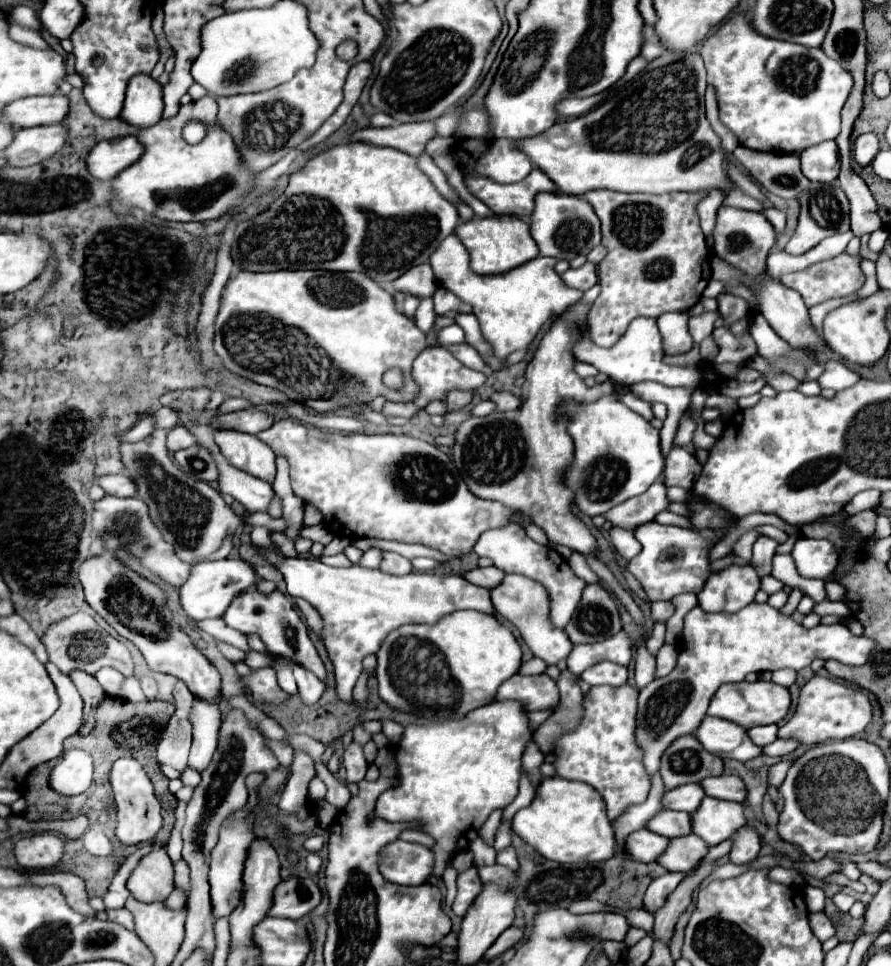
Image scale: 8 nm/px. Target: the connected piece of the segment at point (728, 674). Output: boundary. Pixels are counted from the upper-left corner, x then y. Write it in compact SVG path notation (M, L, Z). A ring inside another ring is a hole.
M751 602L743 610L735 614L705 614L699 606L693 608L685 616L685 628L679 642L679 658L673 672L665 678L653 680L639 692L639 710L637 710L637 730L635 740L643 750L643 764L651 778L651 792L647 800L639 806L627 806L627 810L615 818L613 828L617 836L617 854L627 856L627 836L635 830L647 828L647 822L659 814L663 808L661 798L665 794L665 786L659 774L659 762L663 750L685 734L693 734L701 720L705 718L711 696L721 684L741 682L749 672L765 672L765 670L781 670L793 668L801 670L809 666L813 660L839 660L851 666L863 666L873 654L875 642L865 636L853 636L847 626L831 624L831 626L815 626L805 630L791 616L783 616L777 608L769 604Z

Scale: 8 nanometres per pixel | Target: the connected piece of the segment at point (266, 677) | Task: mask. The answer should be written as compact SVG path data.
M259 668L247 676L241 676L241 686L249 690L257 702L265 704L283 704L289 696L279 688L273 668Z

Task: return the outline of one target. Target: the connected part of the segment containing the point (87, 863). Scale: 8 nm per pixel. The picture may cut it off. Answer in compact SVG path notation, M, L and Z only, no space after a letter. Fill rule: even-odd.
M67 840L65 844L65 856L61 864L55 870L61 872L73 872L87 884L89 896L103 896L111 884L111 878L119 870L119 864L133 852L135 848L123 848L117 846L113 854L109 856L93 856L83 848L83 842L79 840Z

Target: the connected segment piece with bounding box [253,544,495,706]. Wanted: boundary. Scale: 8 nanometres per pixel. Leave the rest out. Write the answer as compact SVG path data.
M253 544L253 548L263 560L283 574L291 596L303 598L319 610L323 618L323 644L335 666L337 696L349 706L355 706L353 688L363 670L361 660L369 654L377 654L383 638L387 638L391 630L397 630L403 624L435 624L437 618L455 610L495 612L489 590L473 586L460 575L411 572L407 576L391 576L381 570L367 570L361 566L333 568L317 558L285 558L277 550L261 548L257 544Z

